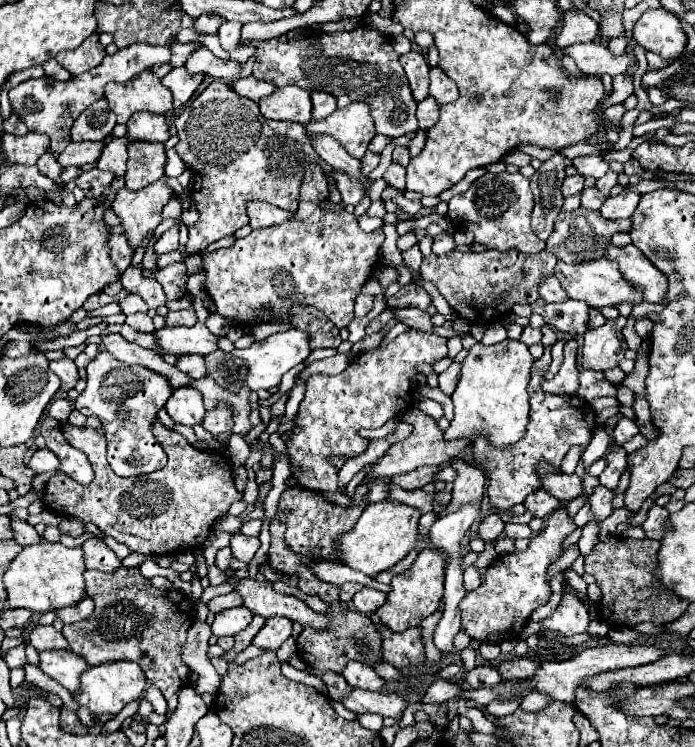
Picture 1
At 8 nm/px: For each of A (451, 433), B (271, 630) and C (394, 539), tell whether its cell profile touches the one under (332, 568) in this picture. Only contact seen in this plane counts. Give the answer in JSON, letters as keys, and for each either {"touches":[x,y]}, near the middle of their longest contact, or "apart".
{"A":"apart","B":"apart","C":{"touches":[356,570]}}

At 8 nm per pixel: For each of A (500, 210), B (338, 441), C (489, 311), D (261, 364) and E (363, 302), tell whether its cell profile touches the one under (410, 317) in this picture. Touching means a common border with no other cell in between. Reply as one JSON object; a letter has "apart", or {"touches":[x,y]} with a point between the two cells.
{"A":"apart","B":{"touches":[422,330]},"C":"apart","D":"apart","E":"apart"}

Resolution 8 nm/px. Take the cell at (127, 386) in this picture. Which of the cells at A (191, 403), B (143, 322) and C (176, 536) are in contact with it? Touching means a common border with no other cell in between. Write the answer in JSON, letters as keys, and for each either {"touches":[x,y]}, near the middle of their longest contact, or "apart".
{"A":{"touches":[166,399]},"B":"apart","C":{"touches":[142,474]}}

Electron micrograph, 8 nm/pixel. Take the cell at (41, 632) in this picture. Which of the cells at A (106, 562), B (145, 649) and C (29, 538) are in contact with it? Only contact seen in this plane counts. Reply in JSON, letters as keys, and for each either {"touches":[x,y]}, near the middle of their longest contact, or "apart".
{"A":"apart","B":{"touches":[65,638]},"C":"apart"}

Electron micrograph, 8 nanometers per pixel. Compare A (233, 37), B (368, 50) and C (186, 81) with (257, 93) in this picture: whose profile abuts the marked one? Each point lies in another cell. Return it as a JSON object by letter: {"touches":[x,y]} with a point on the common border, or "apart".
{"A":"apart","B":{"touches":[264,80]},"C":"apart"}

